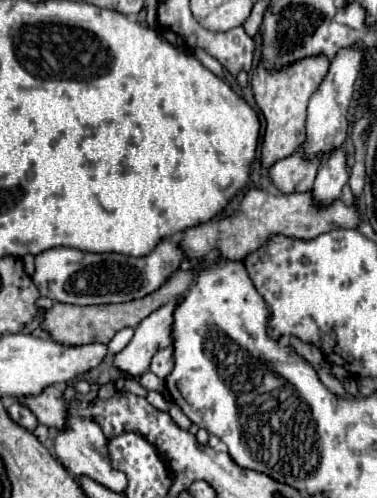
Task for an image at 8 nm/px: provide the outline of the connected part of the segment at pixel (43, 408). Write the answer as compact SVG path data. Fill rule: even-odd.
M52 386L38 396L20 398L20 402L36 414L40 424L52 428L52 432L66 430L66 422L72 416L72 412L70 412L70 402L64 400L62 396L62 388Z

